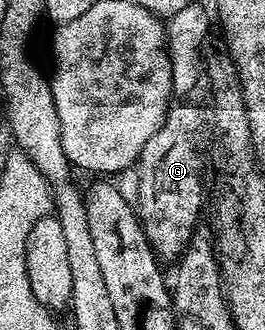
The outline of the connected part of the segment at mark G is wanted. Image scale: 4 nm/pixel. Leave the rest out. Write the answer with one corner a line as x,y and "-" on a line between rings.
171,105
166,112
166,119
161,128
144,144
136,163
138,170
138,202
136,213
142,222
144,232
148,236
151,248
159,259
177,260
181,258
198,226
198,212
202,208
202,154
198,149
202,146
202,110
198,106

